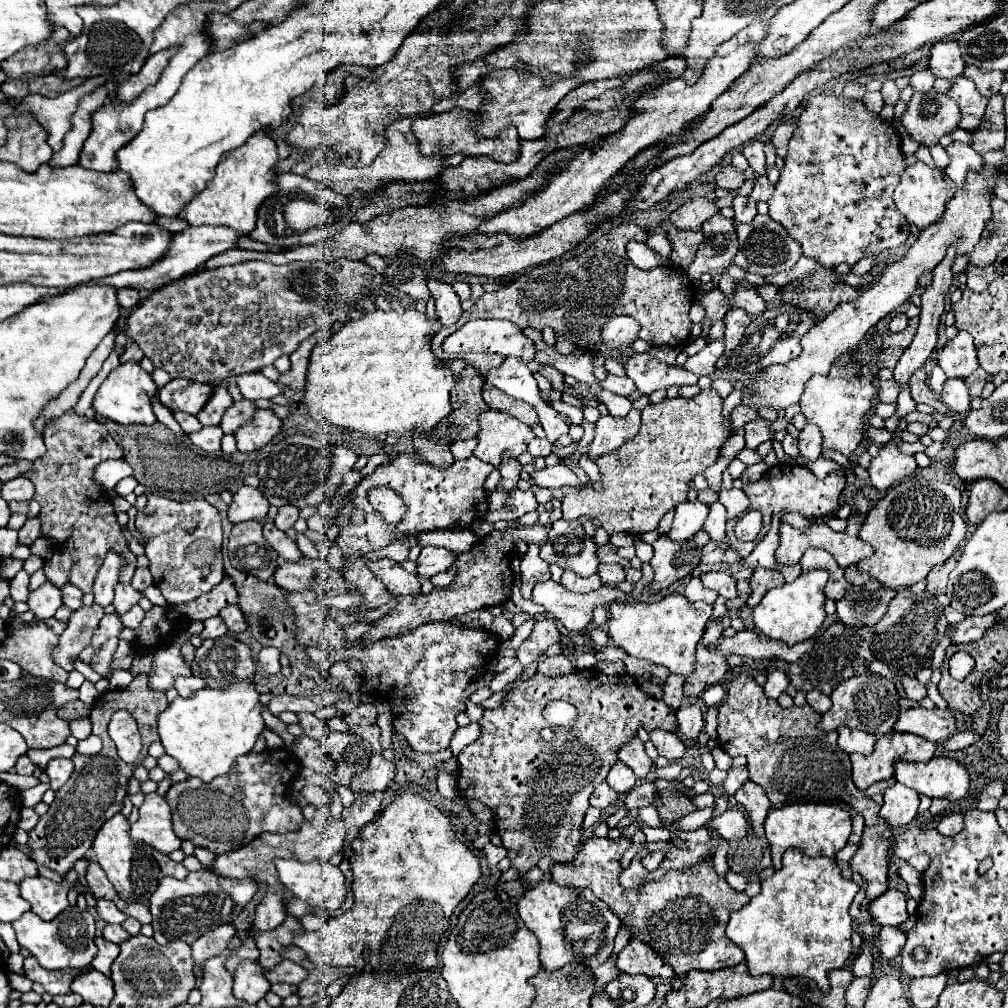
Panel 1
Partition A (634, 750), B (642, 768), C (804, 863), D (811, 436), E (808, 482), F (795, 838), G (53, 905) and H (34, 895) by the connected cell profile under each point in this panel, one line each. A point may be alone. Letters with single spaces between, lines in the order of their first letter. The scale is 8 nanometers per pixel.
A B
C
D
E
F
G H

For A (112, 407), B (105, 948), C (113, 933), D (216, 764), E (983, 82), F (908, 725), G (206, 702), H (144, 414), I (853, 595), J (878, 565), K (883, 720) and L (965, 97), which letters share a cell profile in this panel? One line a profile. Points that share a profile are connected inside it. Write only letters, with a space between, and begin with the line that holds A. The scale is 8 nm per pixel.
A H
B
C
D G
E
F
I
J
K
L

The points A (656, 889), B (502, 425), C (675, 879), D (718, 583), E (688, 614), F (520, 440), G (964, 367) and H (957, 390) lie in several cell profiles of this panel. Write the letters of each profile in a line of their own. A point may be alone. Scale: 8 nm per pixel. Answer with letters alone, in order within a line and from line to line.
A C
B F
D
E
G
H

